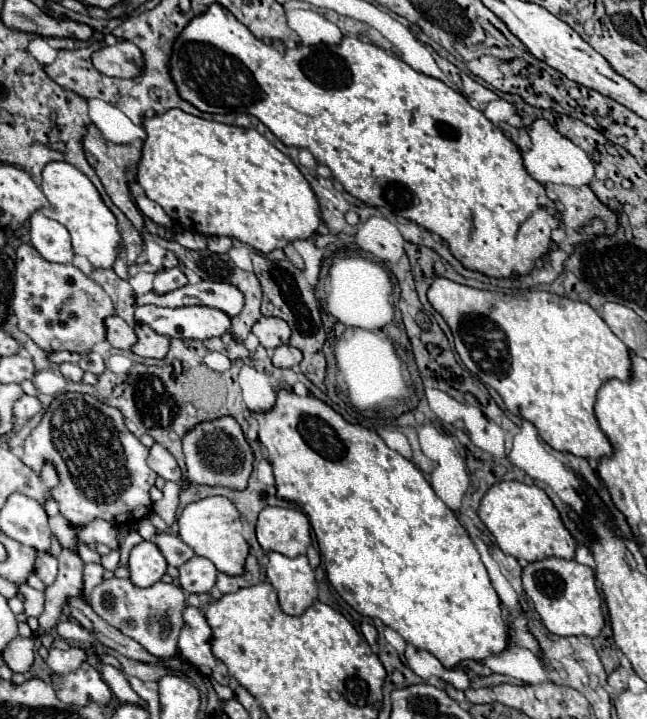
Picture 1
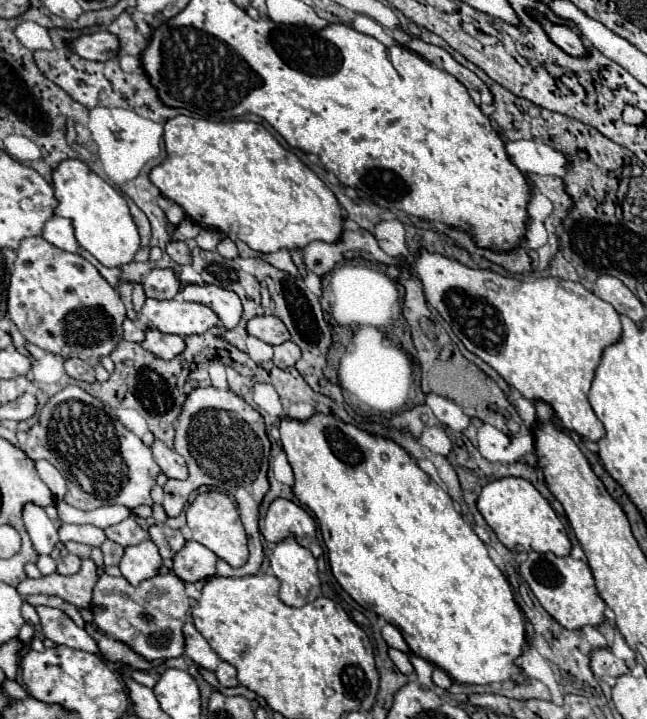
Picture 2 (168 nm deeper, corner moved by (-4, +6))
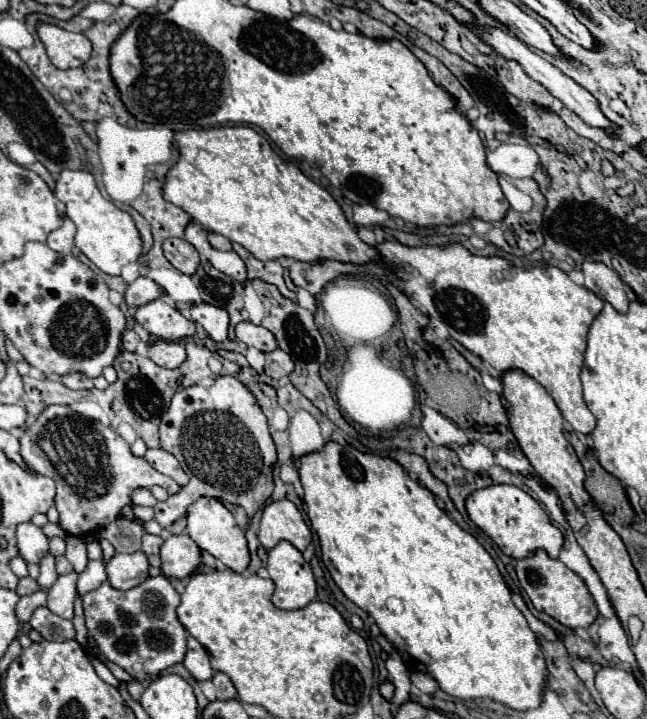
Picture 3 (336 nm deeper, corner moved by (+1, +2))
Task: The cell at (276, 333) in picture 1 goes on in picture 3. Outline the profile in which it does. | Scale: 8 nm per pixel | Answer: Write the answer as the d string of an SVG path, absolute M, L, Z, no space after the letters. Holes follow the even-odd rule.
M251 321L239 323L239 325L235 327L235 333L237 333L237 341L243 341L245 345L255 347L255 349L259 349L259 351L263 351L263 353L273 351L273 349L277 347L275 335L273 335L269 329L265 329L263 325L255 325L255 323L251 323Z

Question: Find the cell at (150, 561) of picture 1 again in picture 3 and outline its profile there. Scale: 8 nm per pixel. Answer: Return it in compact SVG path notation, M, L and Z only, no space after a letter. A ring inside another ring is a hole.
M115 553L107 565L107 581L115 589L133 589L149 577L147 555L137 553Z

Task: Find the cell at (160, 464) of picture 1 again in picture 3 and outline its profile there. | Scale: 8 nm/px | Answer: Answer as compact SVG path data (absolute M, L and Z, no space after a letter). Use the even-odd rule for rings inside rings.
M147 449L145 459L147 459L149 465L151 465L153 469L157 469L159 473L171 477L171 479L177 481L179 485L187 485L189 479L187 479L187 475L185 475L185 471L181 469L179 461L177 461L171 453L167 453L165 449Z

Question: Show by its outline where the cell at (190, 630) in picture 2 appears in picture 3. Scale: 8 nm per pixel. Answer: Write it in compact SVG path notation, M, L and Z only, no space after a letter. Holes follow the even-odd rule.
M195 637L187 639L187 655L185 655L183 665L187 667L187 671L197 681L205 681L205 679L213 677L213 669L211 669L211 663L209 663L209 653L205 651L205 647Z

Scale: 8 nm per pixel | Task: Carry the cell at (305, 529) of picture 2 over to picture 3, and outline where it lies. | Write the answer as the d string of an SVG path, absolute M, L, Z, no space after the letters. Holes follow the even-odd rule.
M287 499L273 501L263 509L259 529L259 541L267 549L275 547L283 539L295 545L299 551L305 551L305 547L311 543L309 527L305 525L299 509Z

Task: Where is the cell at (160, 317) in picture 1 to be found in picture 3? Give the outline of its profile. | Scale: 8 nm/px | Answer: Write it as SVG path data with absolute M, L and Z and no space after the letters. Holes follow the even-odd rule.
M163 299L137 307L135 319L147 333L165 341L181 341L185 337L193 337L197 329L195 321L185 319L173 305L165 303Z

